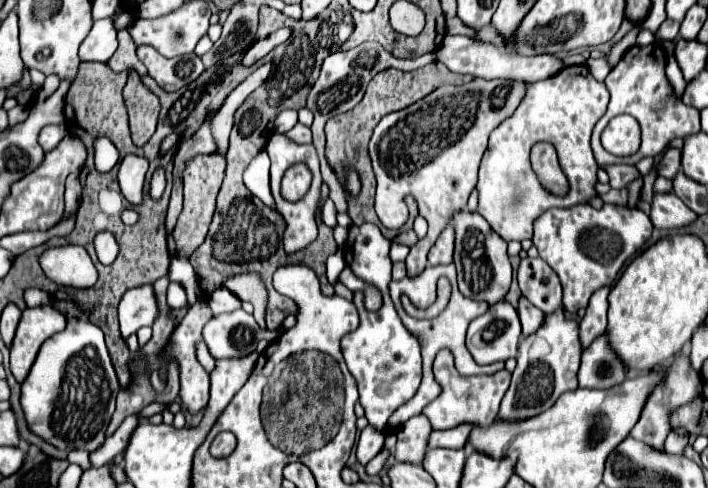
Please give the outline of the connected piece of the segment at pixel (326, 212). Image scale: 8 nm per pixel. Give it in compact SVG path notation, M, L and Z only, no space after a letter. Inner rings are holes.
M326 199L324 201L324 205L322 205L322 209L320 209L320 219L328 225L328 227L336 227L336 215L338 215L338 211L336 211L336 207L334 207L334 203L330 201L330 199Z

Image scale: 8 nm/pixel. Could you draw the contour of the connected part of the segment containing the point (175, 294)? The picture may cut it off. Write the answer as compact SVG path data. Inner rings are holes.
M170 283L170 287L168 287L168 305L174 307L174 309L176 307L190 307L186 291L180 283Z

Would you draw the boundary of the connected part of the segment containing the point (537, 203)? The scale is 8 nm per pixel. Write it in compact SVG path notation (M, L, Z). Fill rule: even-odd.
M586 65L564 67L554 77L528 85L518 109L490 135L476 185L478 213L506 243L530 239L534 233L534 221L544 211L552 207L588 203L590 199L598 197L594 189L598 183L598 167L590 149L590 133L596 121L606 113L606 103L606 85L598 83ZM538 141L550 141L558 149L558 157L562 157L562 171L570 183L566 195L550 193L530 167L530 149Z

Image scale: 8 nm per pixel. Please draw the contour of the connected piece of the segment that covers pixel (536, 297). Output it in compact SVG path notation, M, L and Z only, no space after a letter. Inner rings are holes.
M540 257L522 259L518 269L518 283L520 283L522 295L546 315L562 307L560 279Z

